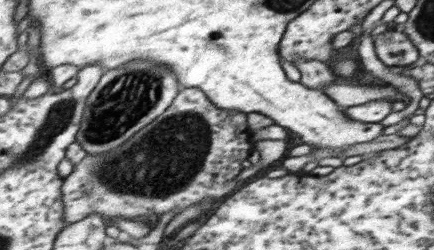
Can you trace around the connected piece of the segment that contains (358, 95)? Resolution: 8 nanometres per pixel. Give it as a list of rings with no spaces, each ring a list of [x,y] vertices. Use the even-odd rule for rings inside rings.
[[[342,81],[330,84],[324,94],[336,102],[340,108],[358,106],[374,100],[386,100],[394,102],[395,100],[404,100],[402,92],[388,83],[356,85],[342,83]]]

